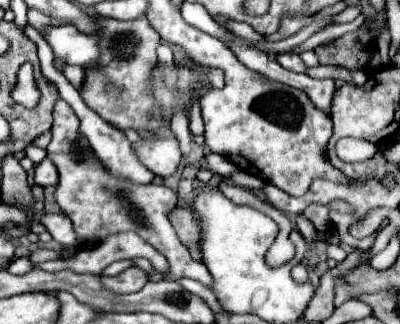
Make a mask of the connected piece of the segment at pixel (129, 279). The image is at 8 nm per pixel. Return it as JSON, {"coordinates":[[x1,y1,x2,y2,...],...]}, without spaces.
{"coordinates":[[131,267,117,277,101,277,103,285,115,293,135,293,147,283,147,273,139,267]]}

